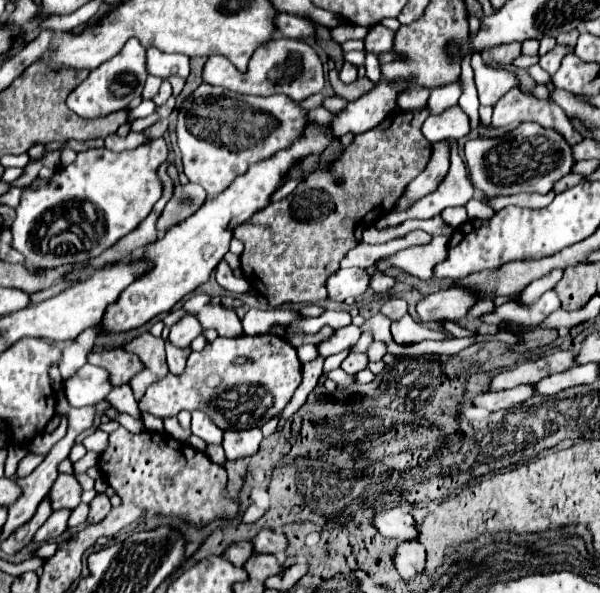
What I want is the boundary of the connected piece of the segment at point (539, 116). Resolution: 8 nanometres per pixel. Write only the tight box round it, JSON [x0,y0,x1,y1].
[492,89,582,145]

